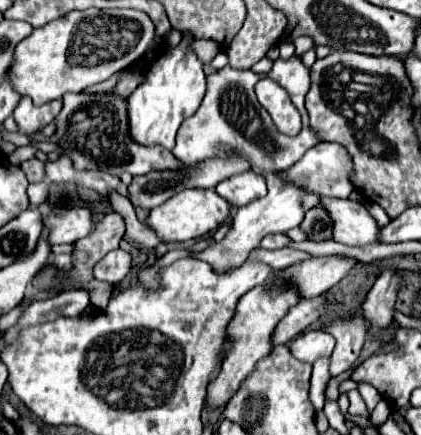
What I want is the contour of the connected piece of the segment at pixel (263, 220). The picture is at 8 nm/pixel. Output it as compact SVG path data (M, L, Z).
M264 173L264 179L268 185L268 195L254 199L248 205L238 207L238 211L232 217L232 227L230 227L226 239L220 243L214 243L212 247L206 247L202 253L196 253L192 257L210 263L218 271L224 271L228 267L240 267L244 263L244 259L248 257L248 253L260 245L260 239L264 235L286 233L288 229L300 225L300 221L304 219L302 197L306 195L306 189L296 185L296 183L284 181L280 177L280 173Z

